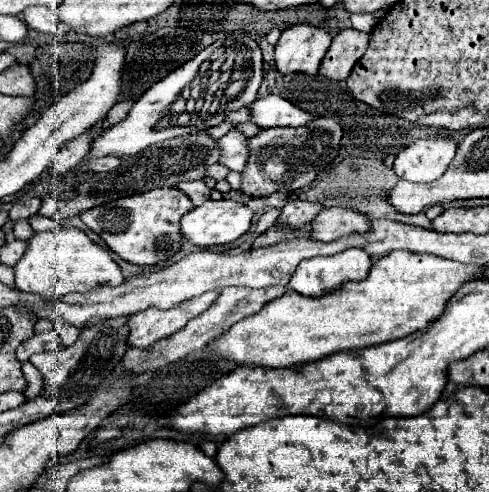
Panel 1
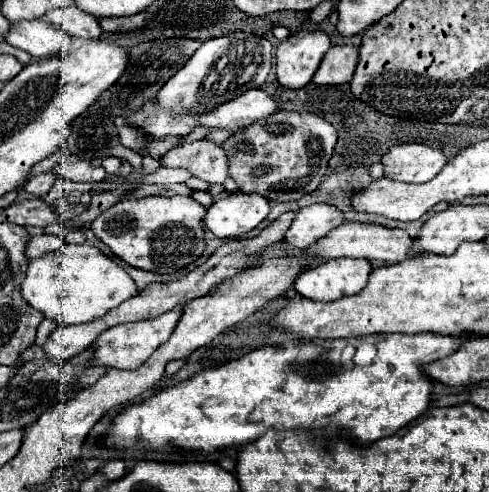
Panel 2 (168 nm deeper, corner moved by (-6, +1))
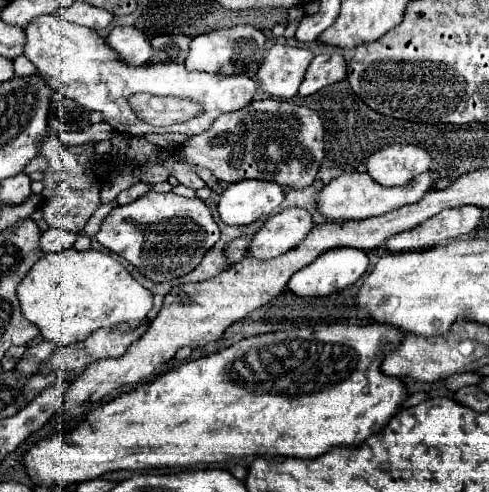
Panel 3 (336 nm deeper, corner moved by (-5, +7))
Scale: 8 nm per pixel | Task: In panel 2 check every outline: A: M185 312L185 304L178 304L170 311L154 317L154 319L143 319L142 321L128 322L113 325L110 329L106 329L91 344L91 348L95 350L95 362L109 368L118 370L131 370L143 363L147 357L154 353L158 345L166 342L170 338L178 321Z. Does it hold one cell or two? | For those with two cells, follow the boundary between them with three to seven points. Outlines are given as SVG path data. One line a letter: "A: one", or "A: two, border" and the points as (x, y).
A: one

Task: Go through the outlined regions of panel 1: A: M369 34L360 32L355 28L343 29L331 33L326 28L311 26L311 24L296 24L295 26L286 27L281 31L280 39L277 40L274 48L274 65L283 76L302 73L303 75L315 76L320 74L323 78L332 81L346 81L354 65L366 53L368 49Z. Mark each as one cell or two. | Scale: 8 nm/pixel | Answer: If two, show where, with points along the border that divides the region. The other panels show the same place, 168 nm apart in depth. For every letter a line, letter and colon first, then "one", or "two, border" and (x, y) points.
A: two, border (332, 34), (331, 42), (319, 63), (317, 73)

